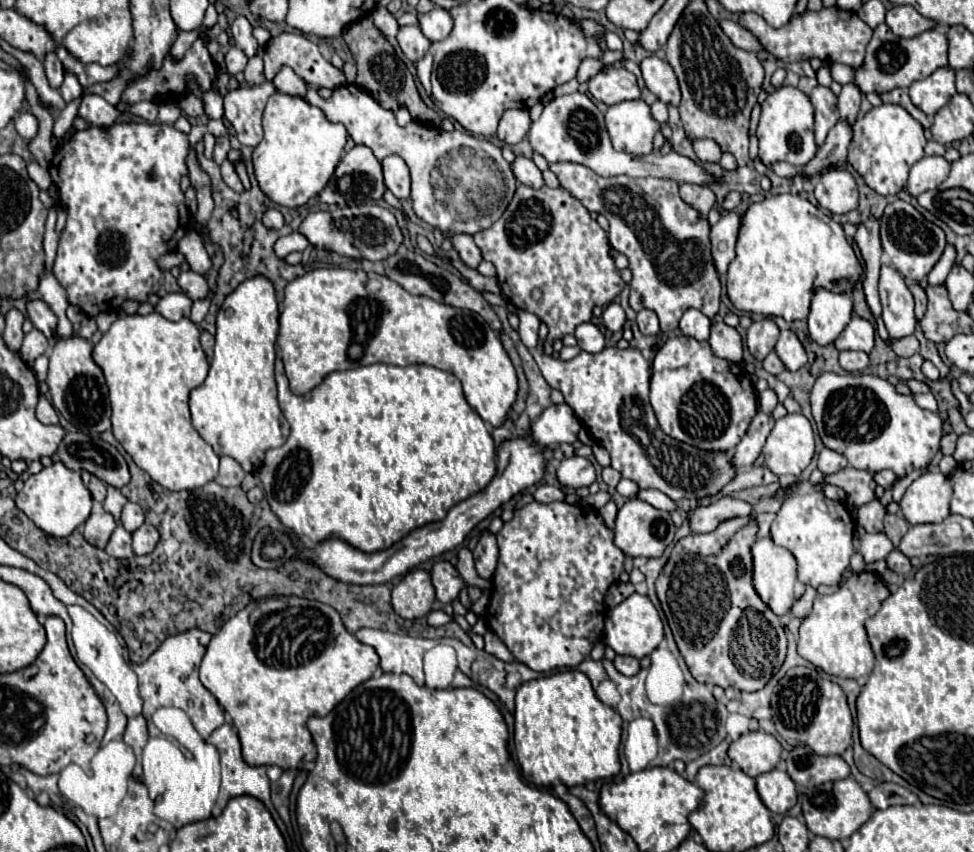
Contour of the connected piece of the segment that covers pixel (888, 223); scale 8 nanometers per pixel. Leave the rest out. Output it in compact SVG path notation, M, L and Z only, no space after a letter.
M897 199L895 203L885 207L881 223L881 243L883 251L889 255L891 263L905 275L909 281L927 279L933 265L939 261L945 249L945 233L931 221L927 221L913 205Z

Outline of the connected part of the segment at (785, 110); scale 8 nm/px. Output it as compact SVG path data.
M787 85L769 93L765 103L761 105L757 137L759 137L759 157L765 165L771 165L775 161L787 161L797 167L805 165L817 151L813 139L813 105L809 97L803 91Z

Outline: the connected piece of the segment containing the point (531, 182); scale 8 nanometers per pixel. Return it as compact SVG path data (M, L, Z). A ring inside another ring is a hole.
M517 157L511 167L513 167L513 173L515 173L519 183L523 183L523 185L527 185L531 189L541 189L545 185L545 179L543 179L541 171L537 169L537 165L531 159Z

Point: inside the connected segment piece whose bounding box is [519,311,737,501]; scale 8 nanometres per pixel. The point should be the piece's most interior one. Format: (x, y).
(609, 391)

